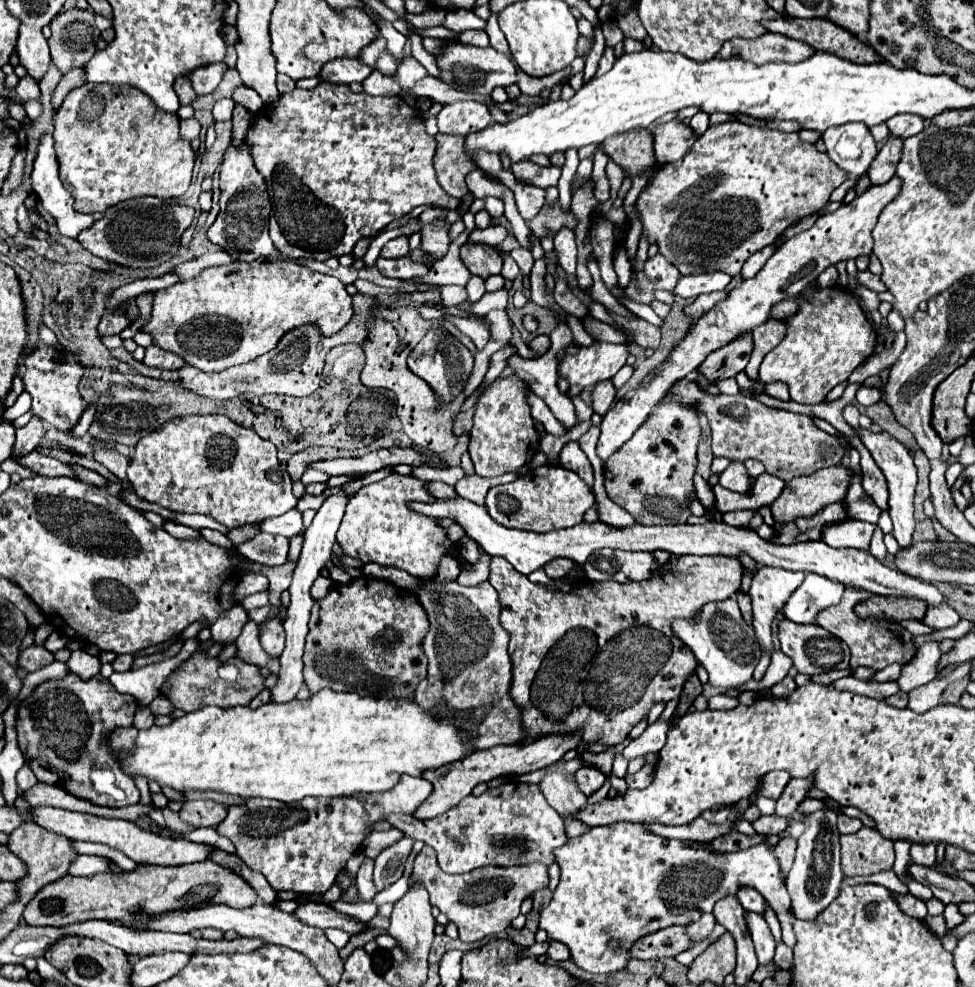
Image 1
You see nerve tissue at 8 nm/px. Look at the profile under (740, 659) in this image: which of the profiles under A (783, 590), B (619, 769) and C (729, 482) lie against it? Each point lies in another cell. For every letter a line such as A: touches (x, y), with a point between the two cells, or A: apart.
A: touches (757, 637)
B: apart
C: apart

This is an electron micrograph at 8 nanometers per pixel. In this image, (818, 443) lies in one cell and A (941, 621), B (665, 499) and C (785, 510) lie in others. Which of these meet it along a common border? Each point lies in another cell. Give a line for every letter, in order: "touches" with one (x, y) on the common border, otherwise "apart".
A: apart
B: touches (685, 403)
C: touches (814, 472)

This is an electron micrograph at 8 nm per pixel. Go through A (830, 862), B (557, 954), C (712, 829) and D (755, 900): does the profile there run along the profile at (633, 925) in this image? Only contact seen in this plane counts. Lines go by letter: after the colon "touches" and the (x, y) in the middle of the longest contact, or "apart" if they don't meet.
A: touches (790, 900)
B: touches (564, 944)
C: touches (673, 838)
D: touches (754, 890)

